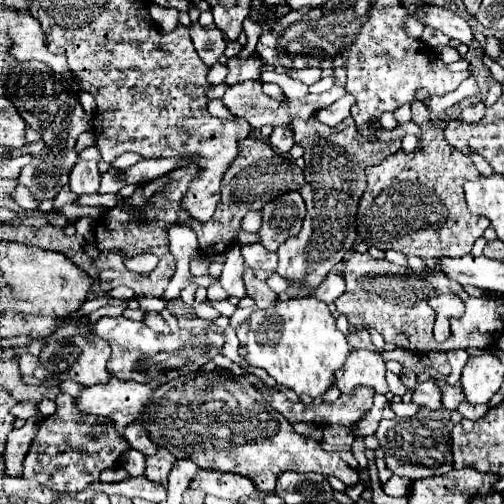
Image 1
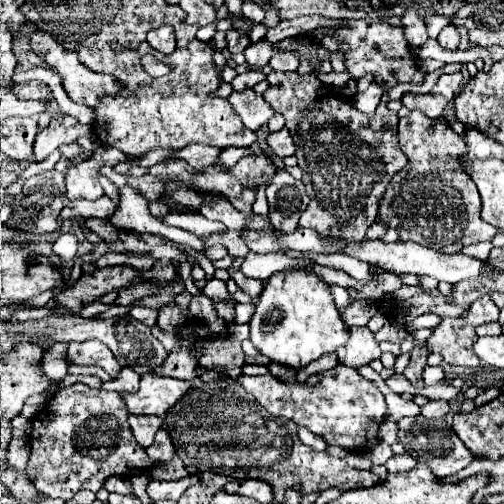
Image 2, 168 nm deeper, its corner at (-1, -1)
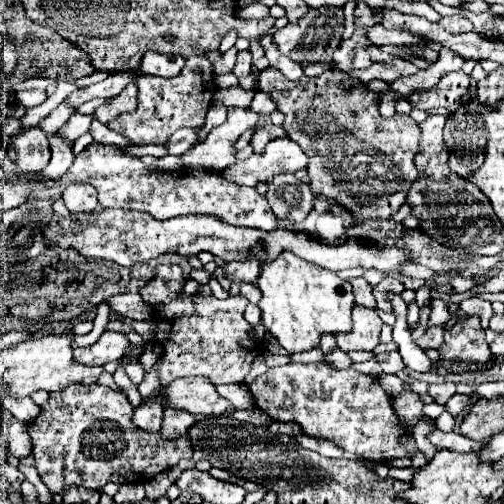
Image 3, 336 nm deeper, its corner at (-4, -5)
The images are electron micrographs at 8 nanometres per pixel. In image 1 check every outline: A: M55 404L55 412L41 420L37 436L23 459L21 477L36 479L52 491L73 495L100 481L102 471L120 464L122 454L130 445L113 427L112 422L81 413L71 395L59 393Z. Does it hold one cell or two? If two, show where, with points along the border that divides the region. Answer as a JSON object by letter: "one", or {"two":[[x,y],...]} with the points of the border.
{"A":"one"}

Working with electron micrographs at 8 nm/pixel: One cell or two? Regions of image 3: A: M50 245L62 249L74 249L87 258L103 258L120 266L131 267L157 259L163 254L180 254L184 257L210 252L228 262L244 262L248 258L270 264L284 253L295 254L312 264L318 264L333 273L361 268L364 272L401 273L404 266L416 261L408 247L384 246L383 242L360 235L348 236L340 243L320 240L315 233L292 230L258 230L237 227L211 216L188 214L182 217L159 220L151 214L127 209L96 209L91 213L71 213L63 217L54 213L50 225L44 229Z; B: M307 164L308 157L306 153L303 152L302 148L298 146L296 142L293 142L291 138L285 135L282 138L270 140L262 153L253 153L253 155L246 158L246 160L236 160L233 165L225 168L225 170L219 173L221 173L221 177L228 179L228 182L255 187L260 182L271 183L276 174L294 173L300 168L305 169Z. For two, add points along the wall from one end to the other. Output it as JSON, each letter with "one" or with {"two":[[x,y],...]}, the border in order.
{"A":"one","B":"one"}

